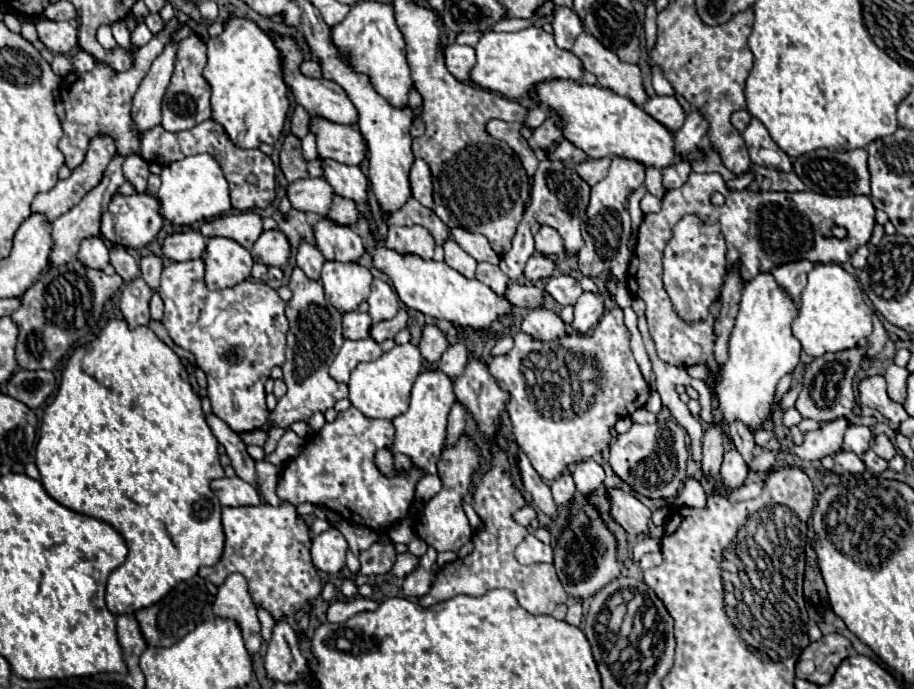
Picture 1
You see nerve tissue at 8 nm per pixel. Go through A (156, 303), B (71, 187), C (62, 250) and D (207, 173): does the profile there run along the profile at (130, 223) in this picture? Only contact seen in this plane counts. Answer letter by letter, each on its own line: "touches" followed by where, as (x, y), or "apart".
A: apart
B: apart
C: touches (104, 213)
D: touches (159, 207)

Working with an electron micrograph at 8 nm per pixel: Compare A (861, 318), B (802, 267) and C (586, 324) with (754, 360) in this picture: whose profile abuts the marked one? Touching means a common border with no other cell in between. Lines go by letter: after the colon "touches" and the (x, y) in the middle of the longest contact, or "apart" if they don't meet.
A: touches (791, 328)
B: touches (784, 288)
C: apart

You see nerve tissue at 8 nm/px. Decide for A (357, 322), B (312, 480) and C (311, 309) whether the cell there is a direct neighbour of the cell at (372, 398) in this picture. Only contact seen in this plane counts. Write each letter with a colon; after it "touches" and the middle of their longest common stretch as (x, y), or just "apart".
A: apart
B: touches (369, 416)
C: touches (348, 390)

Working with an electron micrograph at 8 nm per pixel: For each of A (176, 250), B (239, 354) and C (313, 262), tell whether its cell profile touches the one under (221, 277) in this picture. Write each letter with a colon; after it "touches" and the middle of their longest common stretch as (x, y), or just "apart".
A: touches (205, 247)
B: touches (222, 288)
C: apart

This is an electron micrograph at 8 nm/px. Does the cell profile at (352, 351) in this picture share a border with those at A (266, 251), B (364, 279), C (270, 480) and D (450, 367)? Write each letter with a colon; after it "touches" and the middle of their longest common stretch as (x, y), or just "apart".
A: apart
B: apart
C: apart
D: apart

